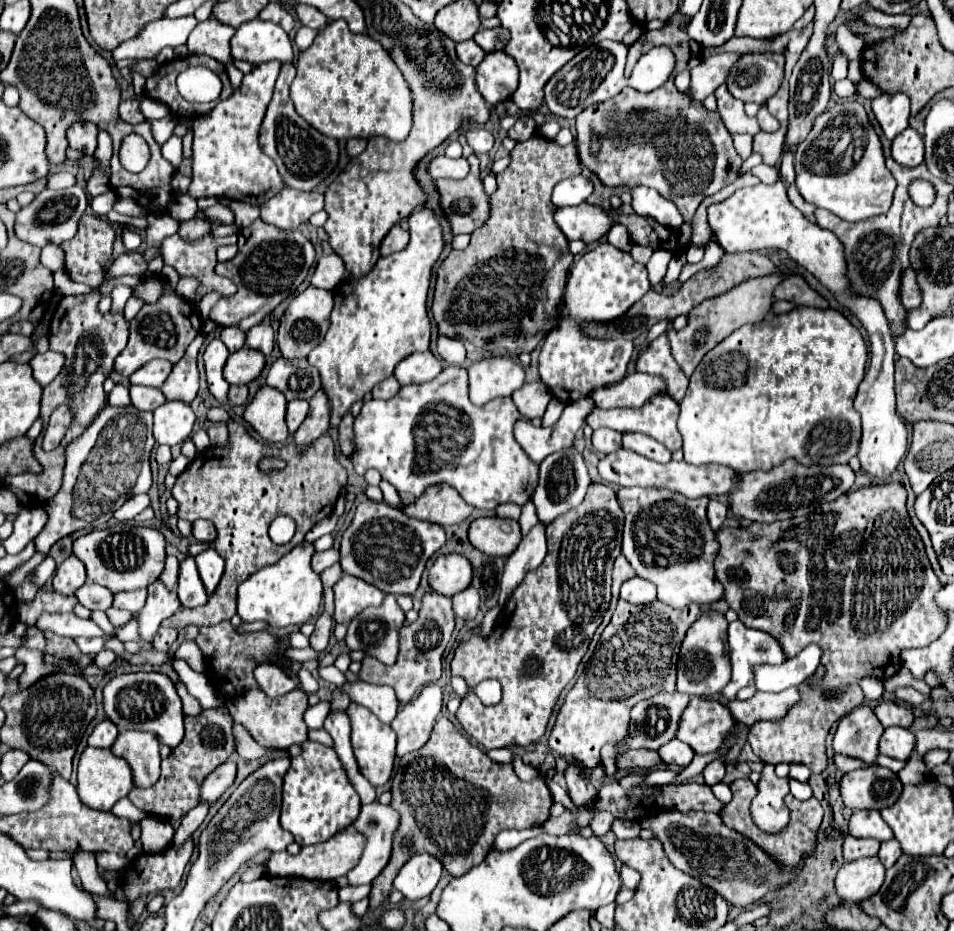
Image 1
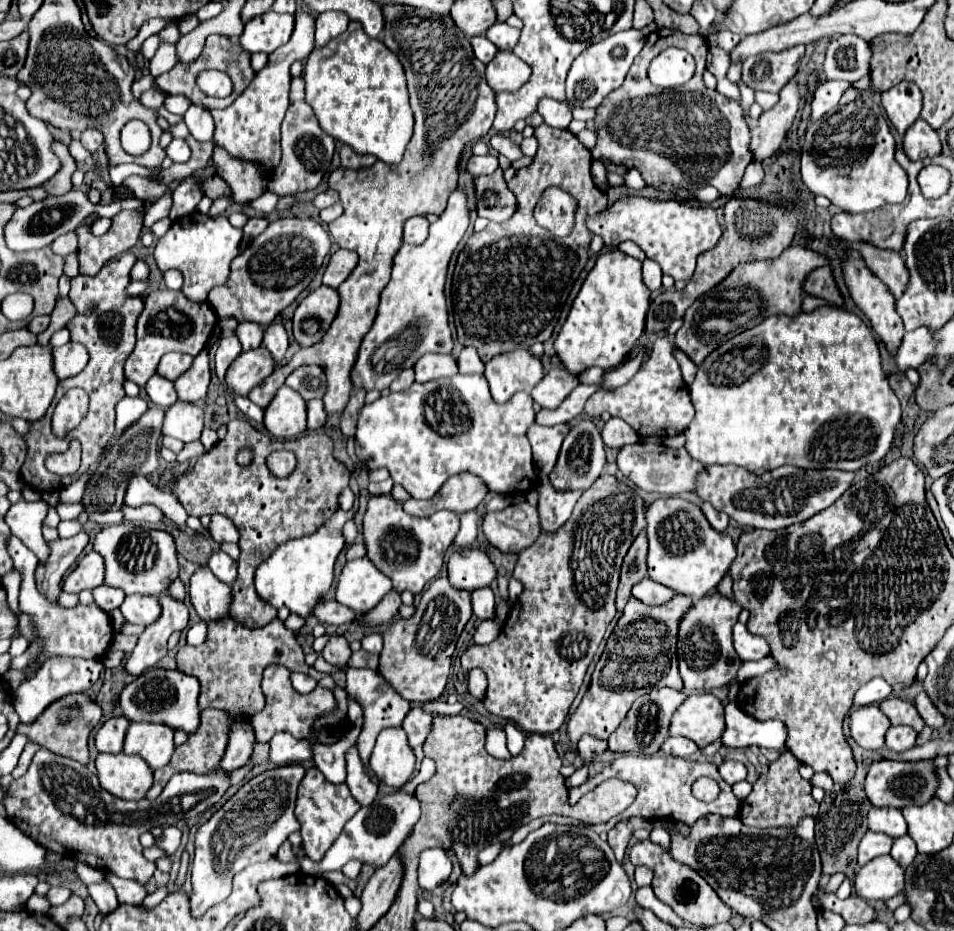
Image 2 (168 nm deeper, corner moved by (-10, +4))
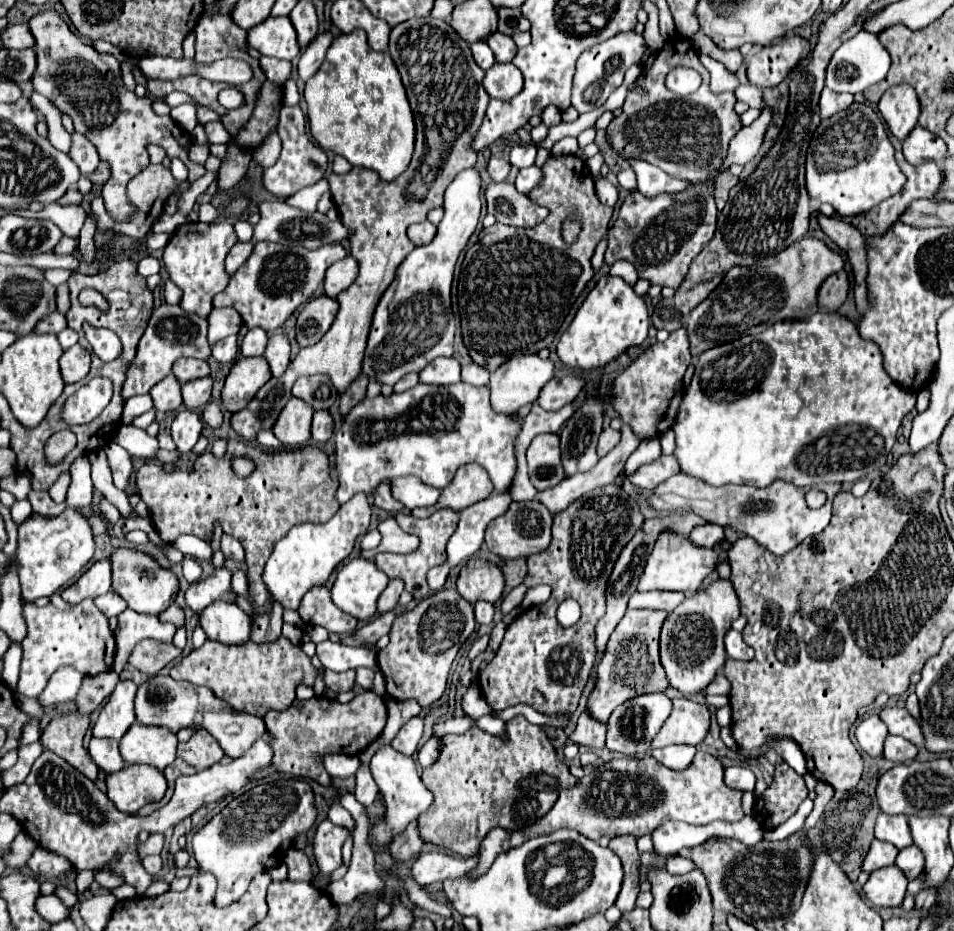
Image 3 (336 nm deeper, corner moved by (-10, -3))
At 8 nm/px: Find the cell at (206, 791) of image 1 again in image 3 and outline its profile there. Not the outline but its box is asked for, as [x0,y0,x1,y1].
[135,674,265,759]

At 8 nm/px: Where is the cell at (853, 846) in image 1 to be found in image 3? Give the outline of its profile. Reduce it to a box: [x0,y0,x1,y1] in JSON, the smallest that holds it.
[861,838,897,872]

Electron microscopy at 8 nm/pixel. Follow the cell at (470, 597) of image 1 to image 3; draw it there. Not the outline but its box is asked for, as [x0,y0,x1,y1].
[475,600,495,624]

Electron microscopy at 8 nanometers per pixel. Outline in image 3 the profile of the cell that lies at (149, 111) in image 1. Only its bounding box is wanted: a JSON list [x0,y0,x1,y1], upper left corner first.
[171,104,197,132]

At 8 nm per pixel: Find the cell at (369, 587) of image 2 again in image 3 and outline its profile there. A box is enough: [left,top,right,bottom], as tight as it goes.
[331,560,389,622]

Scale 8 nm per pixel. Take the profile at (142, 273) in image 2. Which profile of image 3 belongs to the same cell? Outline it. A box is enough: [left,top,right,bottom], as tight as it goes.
[137,256,161,276]

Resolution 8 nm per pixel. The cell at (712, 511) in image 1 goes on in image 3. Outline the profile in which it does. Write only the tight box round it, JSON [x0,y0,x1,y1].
[689,522,725,548]

